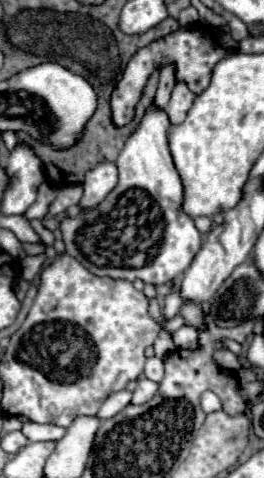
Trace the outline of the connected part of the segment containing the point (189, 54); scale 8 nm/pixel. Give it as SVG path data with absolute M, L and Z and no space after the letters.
M192 26L192 28L180 28L164 38L158 38L154 44L150 44L150 48L142 48L142 52L136 52L130 58L130 64L126 64L126 72L122 74L122 80L118 82L118 86L112 90L110 96L110 118L112 124L122 128L128 122L132 122L134 118L134 110L136 104L142 96L142 90L148 84L148 78L156 72L162 70L164 66L172 64L176 68L176 82L182 80L188 84L188 88L198 94L202 92L202 88L206 88L206 84L210 84L210 72L214 70L214 64L218 64L218 60L222 60L228 54L228 50L222 46L220 40L220 32L218 30L210 30L206 26Z

